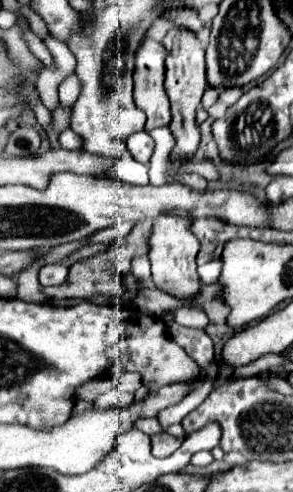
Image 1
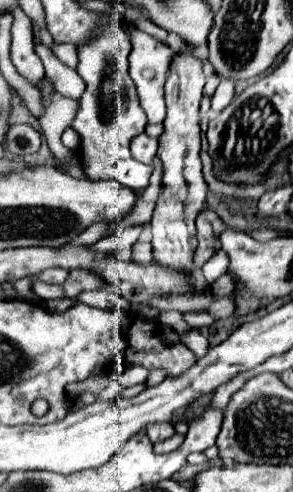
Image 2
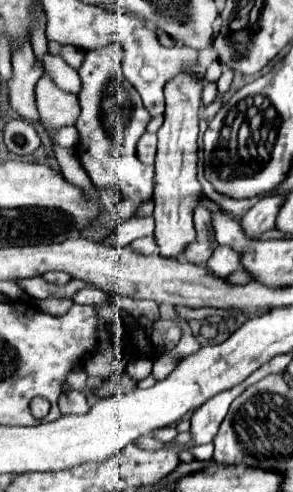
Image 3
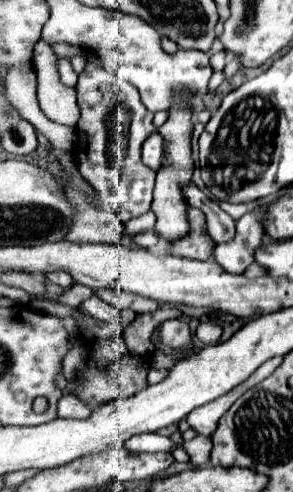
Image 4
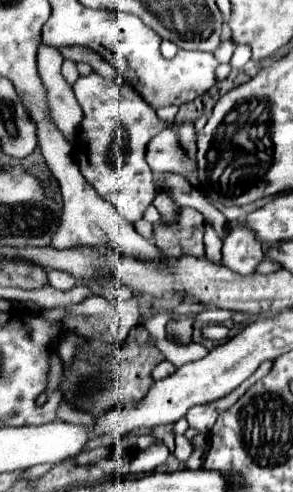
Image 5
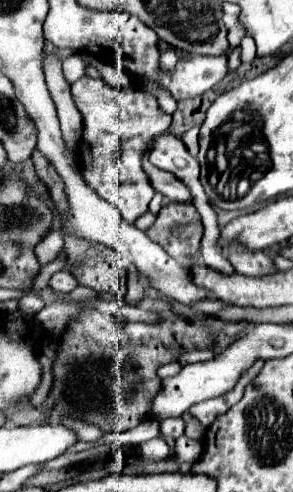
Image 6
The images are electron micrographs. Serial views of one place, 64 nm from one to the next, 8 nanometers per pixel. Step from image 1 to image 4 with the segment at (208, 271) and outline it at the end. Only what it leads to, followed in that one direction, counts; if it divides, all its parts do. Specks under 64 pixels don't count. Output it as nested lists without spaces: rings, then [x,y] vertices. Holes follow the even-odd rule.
[[[256,208],[244,214],[236,222],[236,240],[226,244],[216,244],[214,260],[224,272],[242,274],[246,266],[254,262],[254,250],[258,248],[258,238],[264,236],[264,212],[266,208]]]

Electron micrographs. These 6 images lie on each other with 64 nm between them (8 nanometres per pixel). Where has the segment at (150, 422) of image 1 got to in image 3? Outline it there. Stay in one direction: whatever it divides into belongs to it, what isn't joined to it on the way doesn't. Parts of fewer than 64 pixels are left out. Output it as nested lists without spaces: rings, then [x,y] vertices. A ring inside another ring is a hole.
[[[166,426],[166,428],[156,428],[154,430],[154,438],[160,442],[172,442],[176,438],[178,430],[174,426]]]

